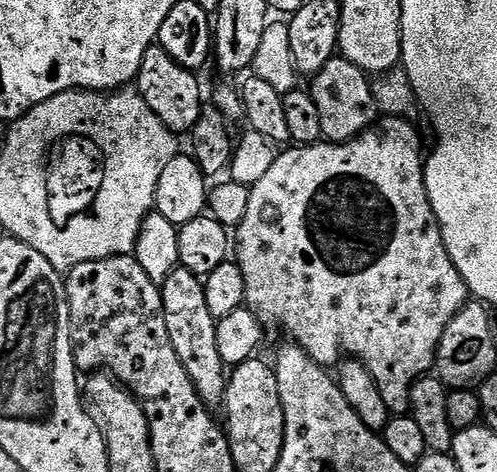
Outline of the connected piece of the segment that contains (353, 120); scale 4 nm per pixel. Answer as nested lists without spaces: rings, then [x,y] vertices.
[[[340,54],[327,61],[320,71],[313,73],[311,80],[314,81],[308,85],[308,91],[319,115],[319,130],[327,141],[351,140],[379,119],[380,111],[370,89],[371,77]]]

